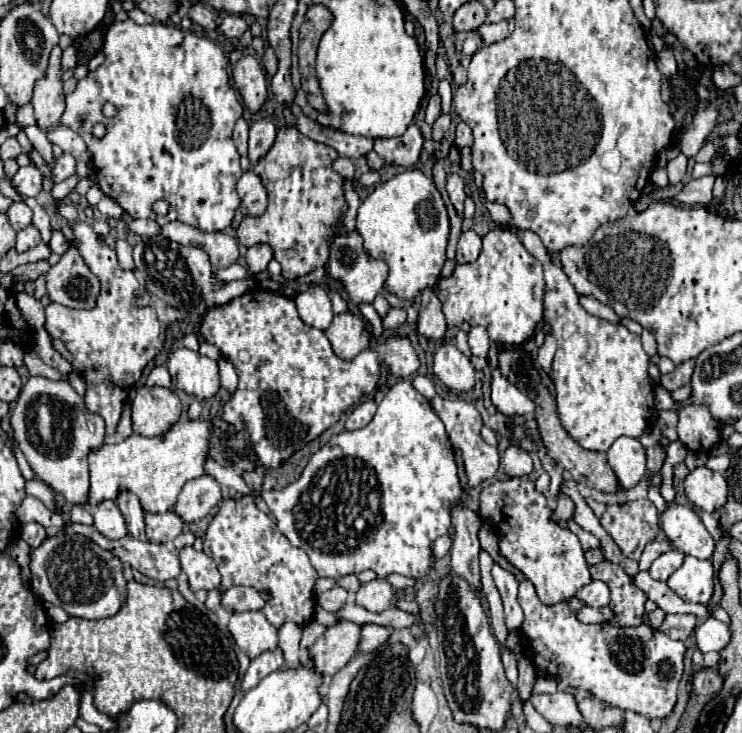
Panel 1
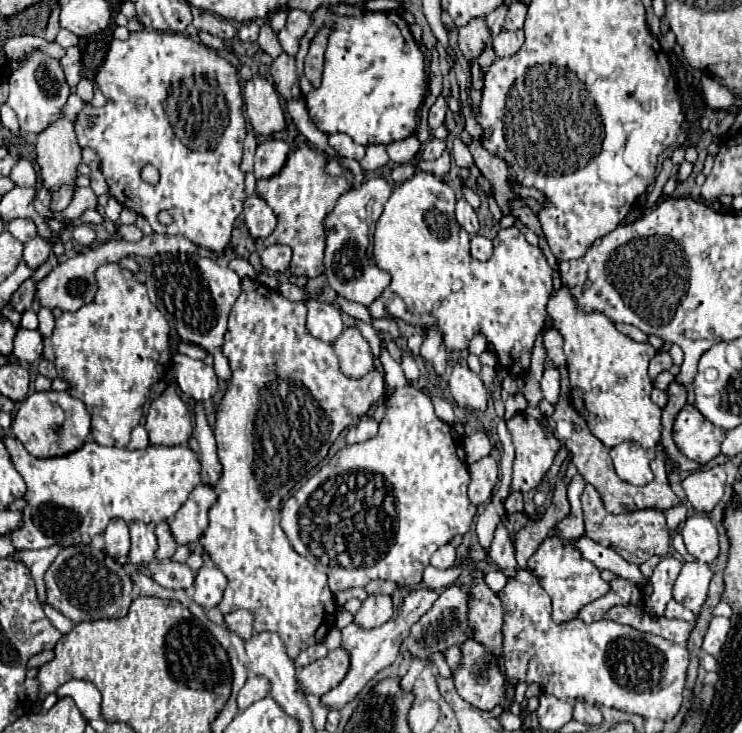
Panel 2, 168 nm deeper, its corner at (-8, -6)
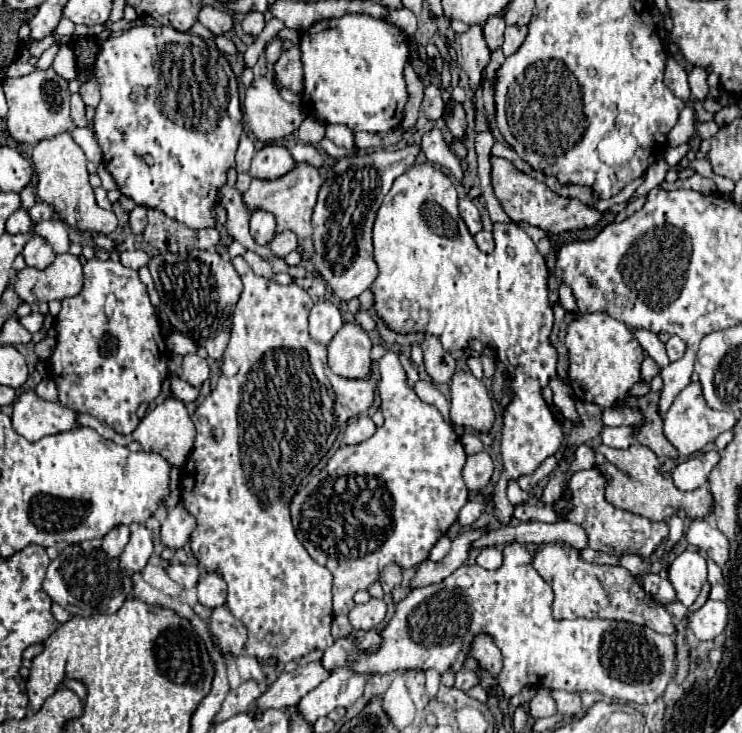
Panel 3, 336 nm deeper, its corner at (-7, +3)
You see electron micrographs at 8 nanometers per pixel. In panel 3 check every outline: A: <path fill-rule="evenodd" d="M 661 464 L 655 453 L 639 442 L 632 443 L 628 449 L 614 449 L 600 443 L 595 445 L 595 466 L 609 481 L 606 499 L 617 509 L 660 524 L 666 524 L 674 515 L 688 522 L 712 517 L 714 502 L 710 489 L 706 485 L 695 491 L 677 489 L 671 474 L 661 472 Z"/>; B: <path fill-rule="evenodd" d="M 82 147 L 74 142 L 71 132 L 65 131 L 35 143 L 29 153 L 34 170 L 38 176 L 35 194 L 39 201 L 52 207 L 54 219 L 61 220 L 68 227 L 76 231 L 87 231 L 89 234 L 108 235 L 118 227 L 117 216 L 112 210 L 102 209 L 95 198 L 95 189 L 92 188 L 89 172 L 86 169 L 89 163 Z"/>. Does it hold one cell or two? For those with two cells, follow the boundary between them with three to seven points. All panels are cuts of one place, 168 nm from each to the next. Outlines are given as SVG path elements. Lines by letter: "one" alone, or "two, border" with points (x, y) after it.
A: one
B: one

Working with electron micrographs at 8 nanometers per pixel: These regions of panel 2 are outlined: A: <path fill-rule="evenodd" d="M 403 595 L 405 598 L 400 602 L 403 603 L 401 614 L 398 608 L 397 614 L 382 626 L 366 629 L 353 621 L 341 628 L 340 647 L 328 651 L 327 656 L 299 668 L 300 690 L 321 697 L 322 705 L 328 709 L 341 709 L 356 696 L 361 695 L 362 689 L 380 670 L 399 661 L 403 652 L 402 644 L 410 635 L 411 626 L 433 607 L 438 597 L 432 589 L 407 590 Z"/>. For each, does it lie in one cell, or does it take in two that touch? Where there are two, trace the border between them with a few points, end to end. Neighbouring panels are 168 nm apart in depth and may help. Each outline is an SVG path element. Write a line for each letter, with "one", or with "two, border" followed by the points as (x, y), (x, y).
A: two, border (341, 645), (348, 652), (349, 669), (340, 682), (320, 696)

